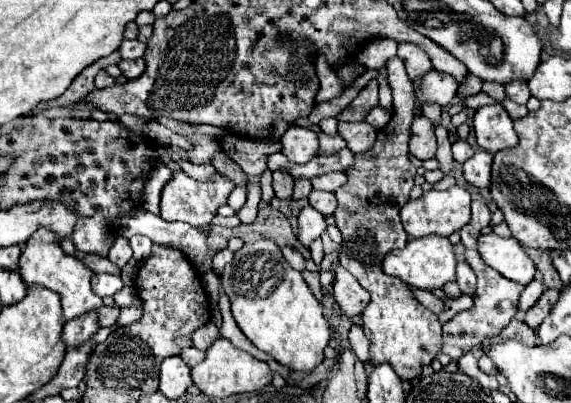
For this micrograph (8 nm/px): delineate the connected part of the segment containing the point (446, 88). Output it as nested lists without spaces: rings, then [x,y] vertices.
[[[431,69],[419,81],[411,81],[411,83],[413,83],[415,107],[423,107],[425,103],[435,103],[439,107],[447,107],[447,105],[451,105],[451,101],[455,99],[455,93],[459,89],[459,83],[451,75],[437,71],[437,69]]]

